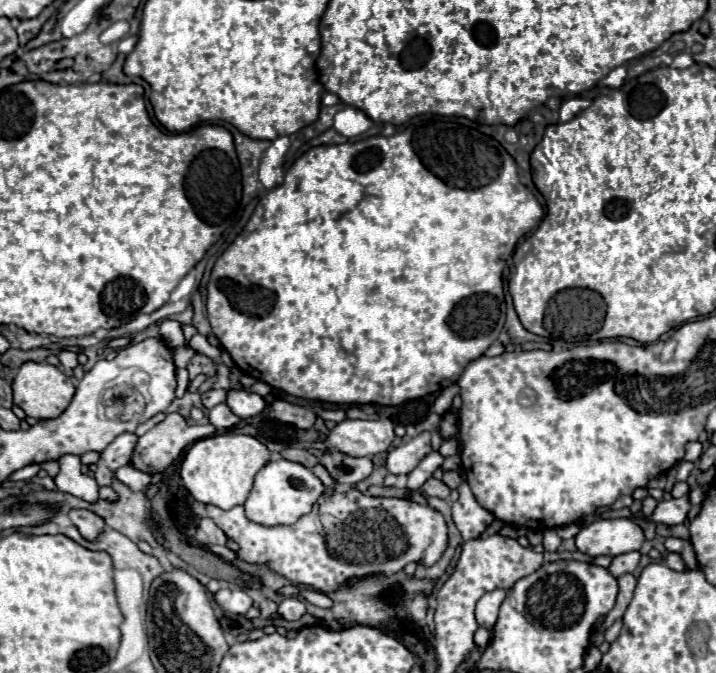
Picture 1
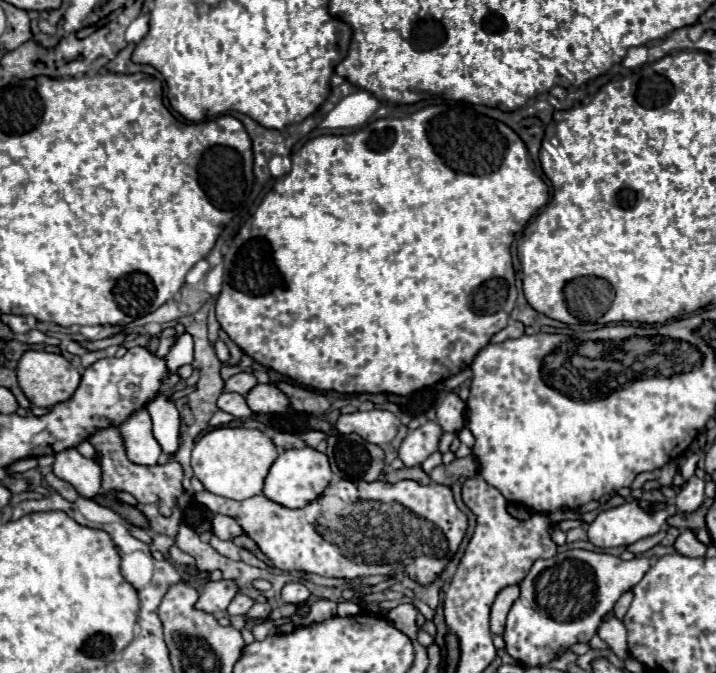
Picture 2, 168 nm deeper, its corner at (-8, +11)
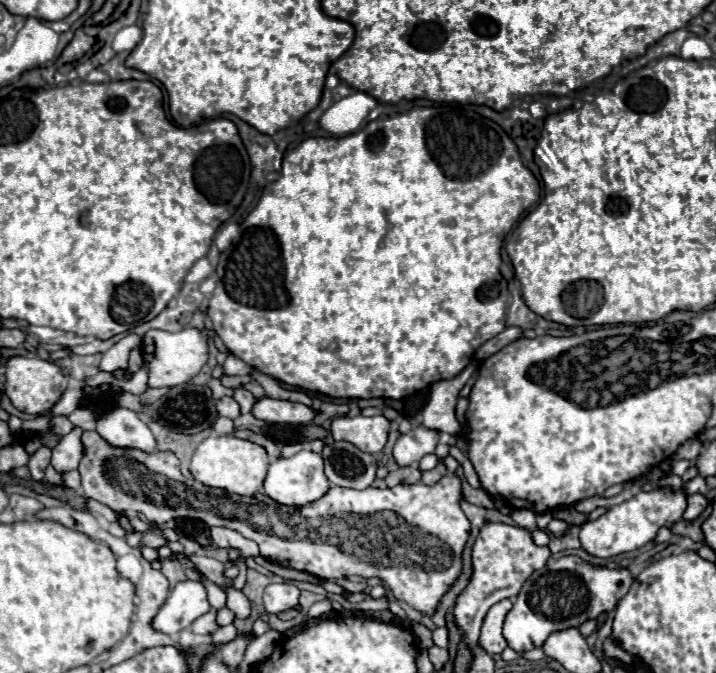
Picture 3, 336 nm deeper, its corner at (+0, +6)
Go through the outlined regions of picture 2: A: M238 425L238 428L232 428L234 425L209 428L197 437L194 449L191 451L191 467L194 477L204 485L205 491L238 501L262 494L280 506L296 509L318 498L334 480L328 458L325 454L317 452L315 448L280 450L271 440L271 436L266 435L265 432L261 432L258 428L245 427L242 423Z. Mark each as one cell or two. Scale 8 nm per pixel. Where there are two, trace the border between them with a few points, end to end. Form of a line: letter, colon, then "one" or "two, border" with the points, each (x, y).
A: two, border (280, 450), (263, 479), (261, 493)

